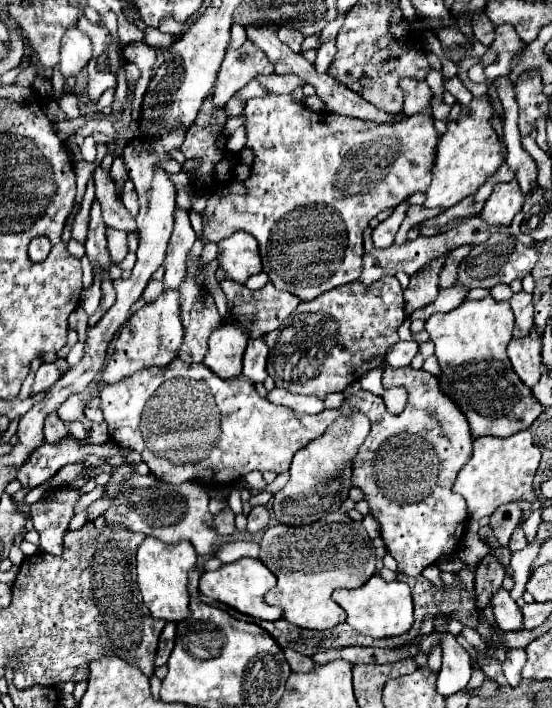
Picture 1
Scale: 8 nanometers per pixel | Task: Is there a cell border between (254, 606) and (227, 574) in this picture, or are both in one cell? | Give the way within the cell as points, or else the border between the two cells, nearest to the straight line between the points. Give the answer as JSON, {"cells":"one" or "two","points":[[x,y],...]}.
{"cells":"one","points":[[241,589]]}

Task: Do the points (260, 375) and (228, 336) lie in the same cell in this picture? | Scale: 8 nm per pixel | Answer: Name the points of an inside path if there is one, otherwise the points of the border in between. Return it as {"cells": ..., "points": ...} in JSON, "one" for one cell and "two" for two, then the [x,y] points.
{"cells":"two","points":[[242,377],[243,356],[246,352],[247,342],[249,340]]}

